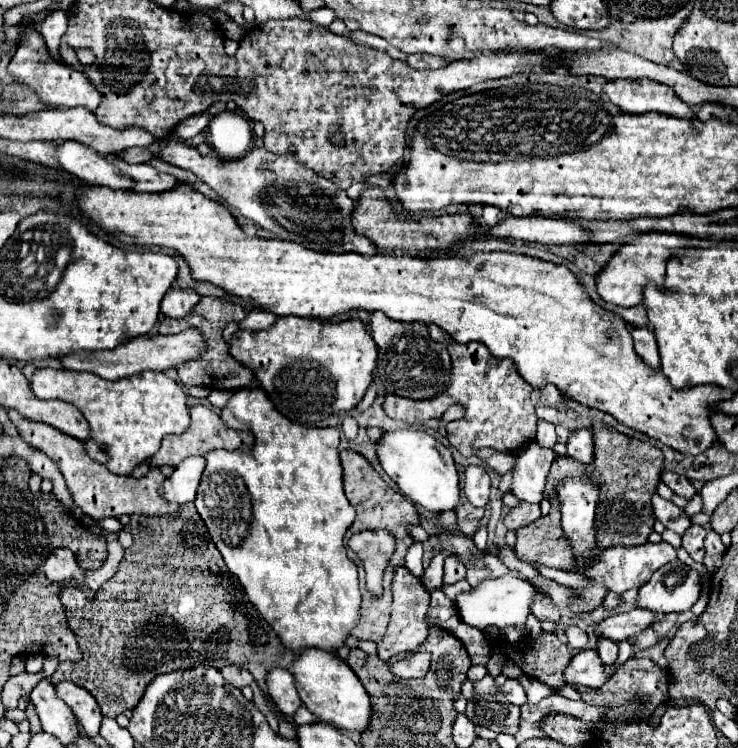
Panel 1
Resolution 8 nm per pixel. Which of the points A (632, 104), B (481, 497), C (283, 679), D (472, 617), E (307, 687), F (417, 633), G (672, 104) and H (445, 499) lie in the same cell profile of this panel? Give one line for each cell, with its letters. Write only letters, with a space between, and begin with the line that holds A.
A G
B
C
D
E
F
H

